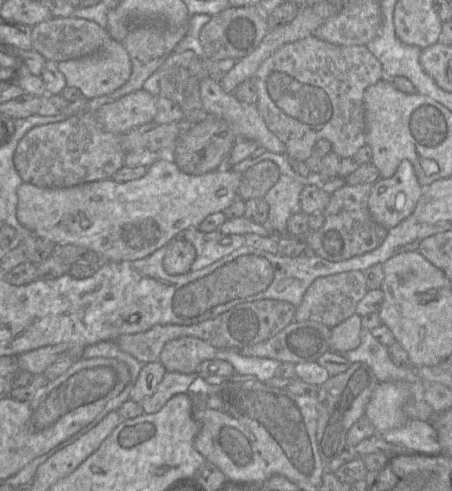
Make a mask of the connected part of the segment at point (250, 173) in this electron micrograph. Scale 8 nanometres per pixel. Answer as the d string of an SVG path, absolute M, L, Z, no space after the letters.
M265 160L257 163L242 174L238 198L243 201L262 199L280 176L280 169L274 162Z

